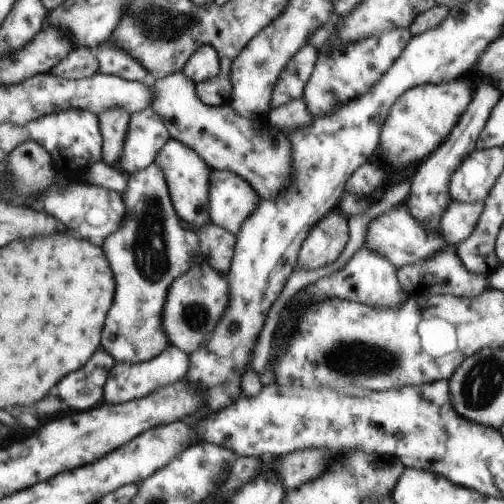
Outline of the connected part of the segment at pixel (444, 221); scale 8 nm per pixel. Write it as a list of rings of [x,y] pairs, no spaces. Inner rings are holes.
[[[452,201],[441,216],[441,235],[446,243],[459,245],[476,228],[483,211],[483,203],[474,204]]]

